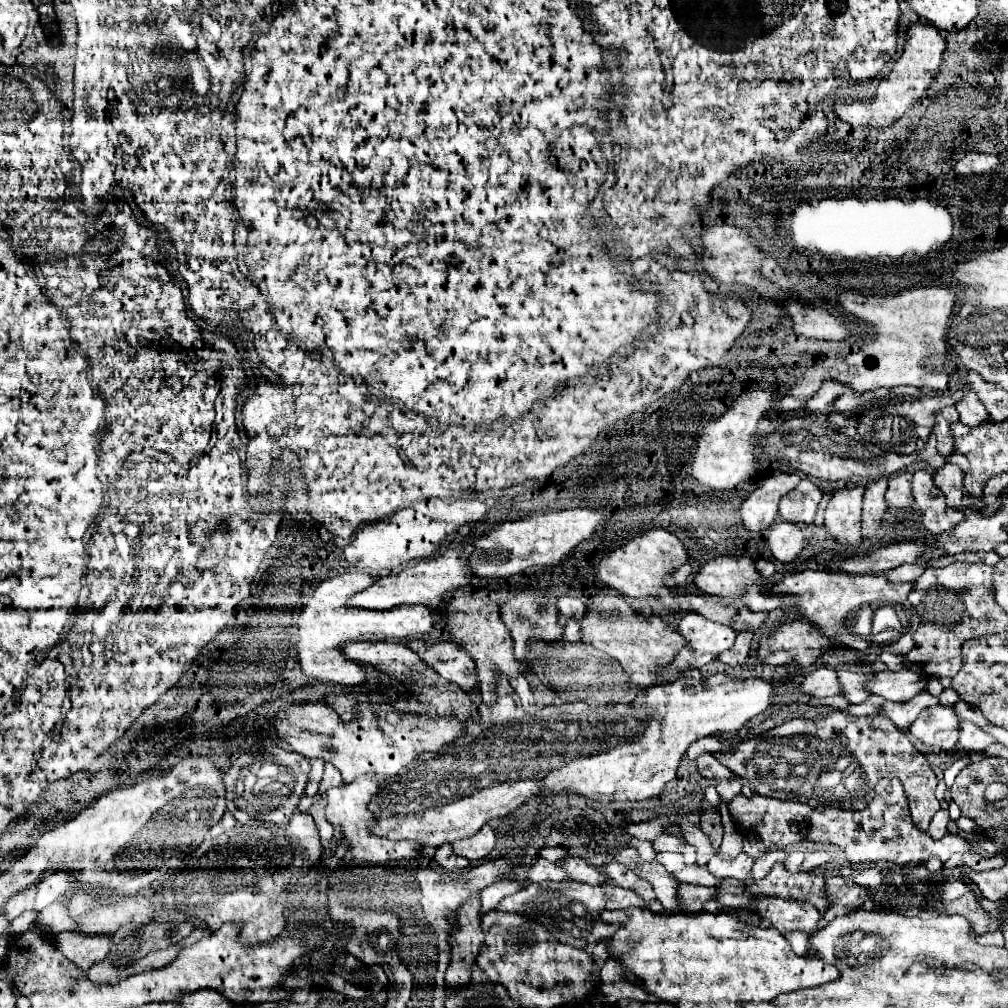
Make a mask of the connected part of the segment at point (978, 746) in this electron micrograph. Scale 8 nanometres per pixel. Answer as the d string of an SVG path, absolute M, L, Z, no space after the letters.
M964 720L962 726L962 734L960 734L960 742L958 742L964 750L986 750L992 744L998 744L996 738L988 732L984 732L980 726L976 726L970 720Z

